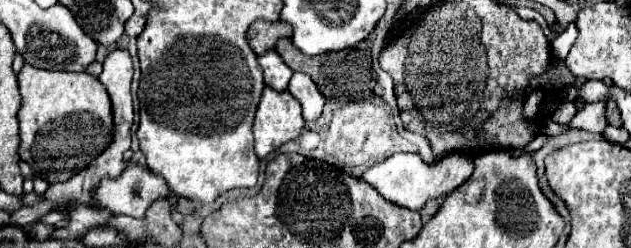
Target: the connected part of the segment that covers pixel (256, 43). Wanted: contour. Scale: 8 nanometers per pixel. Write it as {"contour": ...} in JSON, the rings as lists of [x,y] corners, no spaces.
{"contour":[[[256,20],[250,28],[248,28],[248,44],[250,48],[260,56],[266,50],[272,50],[276,40],[282,36],[292,36],[292,26],[288,26],[282,20],[276,22],[266,22],[266,20]]]}

